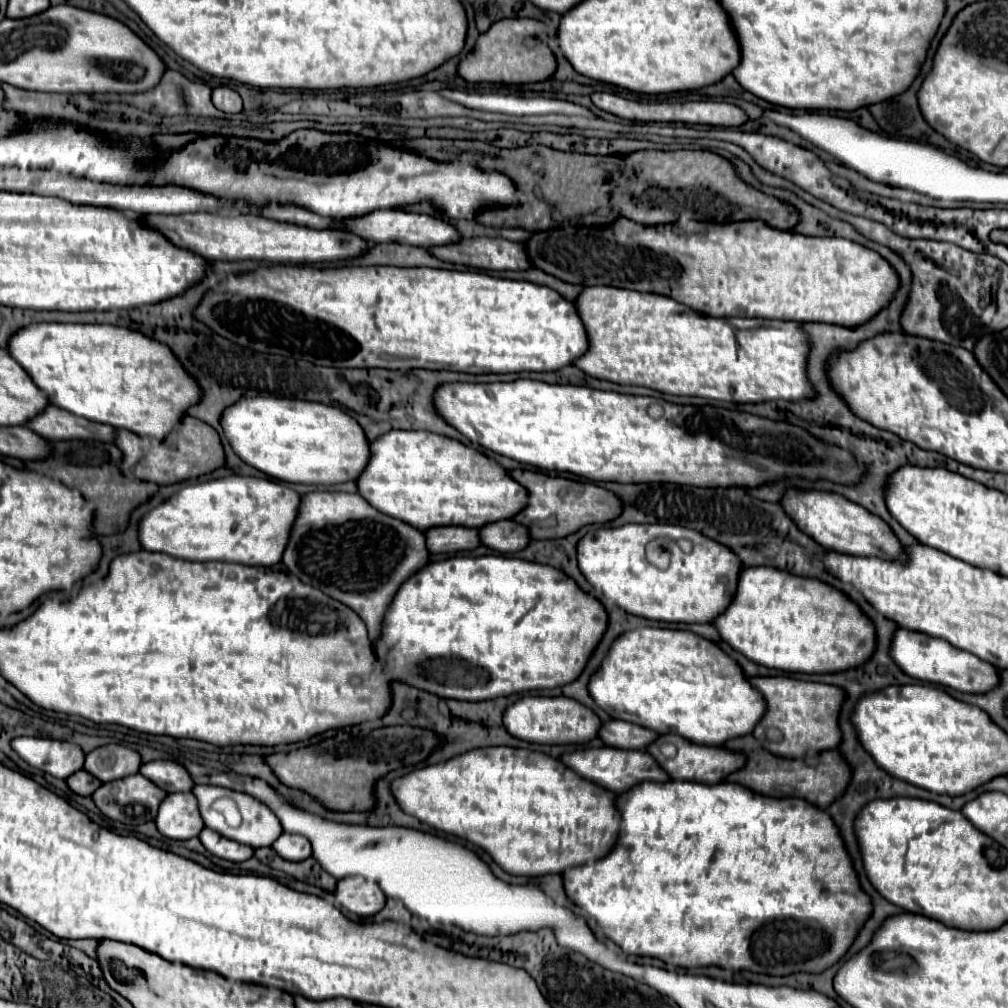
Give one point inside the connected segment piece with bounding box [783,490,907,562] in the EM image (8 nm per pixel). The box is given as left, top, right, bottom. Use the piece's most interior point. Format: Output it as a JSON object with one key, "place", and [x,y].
{"place":[839,525]}

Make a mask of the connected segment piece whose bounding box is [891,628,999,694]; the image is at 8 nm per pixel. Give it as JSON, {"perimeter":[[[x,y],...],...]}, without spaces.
{"perimeter":[[[899,628],[893,636],[891,656],[903,668],[903,672],[907,672],[911,678],[917,678],[923,682],[941,684],[941,686],[947,686],[947,688],[953,688],[959,692],[967,692],[967,694],[985,694],[985,692],[993,690],[995,686],[999,686],[999,668],[991,666],[985,660],[979,660],[977,656],[973,656],[965,650],[957,650],[955,646],[951,646],[949,642],[945,642],[941,638],[933,638],[933,636],[927,636],[921,632]]]}

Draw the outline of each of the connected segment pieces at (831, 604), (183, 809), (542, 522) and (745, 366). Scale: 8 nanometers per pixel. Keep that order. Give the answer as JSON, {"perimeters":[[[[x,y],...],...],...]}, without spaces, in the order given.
{"perimeters":[[[[745,568],[739,576],[737,594],[731,606],[721,616],[717,616],[713,624],[717,626],[721,638],[737,652],[745,654],[749,660],[757,664],[785,672],[843,672],[865,664],[877,648],[877,634],[873,622],[847,594],[819,578],[795,576],[777,568]]],[[[193,792],[169,794],[159,808],[155,824],[163,836],[173,840],[189,840],[199,836],[199,832],[205,828]]],[[[513,470],[511,476],[529,490],[527,508],[523,512],[519,512],[513,520],[517,520],[519,524],[525,524],[531,530],[531,538],[535,538],[535,540],[565,538],[587,524],[611,522],[623,510],[623,502],[617,494],[613,494],[601,486],[595,486],[593,482],[575,482],[575,480],[567,480],[567,478],[549,478],[549,476],[541,478],[541,472],[533,472],[533,470]]],[[[587,286],[573,306],[589,340],[589,350],[573,366],[593,378],[731,403],[813,396],[805,376],[809,342],[797,322],[711,318],[667,296],[613,286]]]]}

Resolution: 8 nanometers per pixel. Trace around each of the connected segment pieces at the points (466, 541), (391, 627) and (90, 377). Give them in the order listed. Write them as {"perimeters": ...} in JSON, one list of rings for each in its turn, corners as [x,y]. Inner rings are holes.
{"perimeters":[[[[439,526],[427,530],[427,548],[433,554],[453,554],[461,550],[473,550],[481,546],[477,528],[465,526]]],[[[457,556],[457,558],[449,558],[443,562],[433,562],[433,564],[425,566],[397,590],[397,596],[395,596],[393,604],[389,606],[387,616],[383,620],[381,638],[377,640],[377,644],[373,644],[373,648],[375,648],[377,656],[385,662],[393,680],[399,680],[399,682],[405,682],[419,690],[437,694],[439,698],[491,700],[491,698],[499,698],[499,696],[511,696],[511,694],[529,692],[529,690],[547,690],[547,688],[557,688],[557,686],[575,682],[581,676],[581,672],[585,670],[589,656],[595,652],[607,626],[609,626],[609,618],[607,618],[605,606],[595,596],[583,592],[571,576],[567,576],[565,572],[561,572],[557,568],[527,562],[521,558],[505,558],[505,556],[481,556],[481,558]]],[[[33,324],[19,330],[9,340],[11,356],[45,390],[53,406],[61,406],[77,416],[115,428],[131,430],[139,436],[165,440],[183,420],[187,410],[201,402],[201,386],[187,374],[167,344],[147,338],[141,332],[109,324]]]]}

